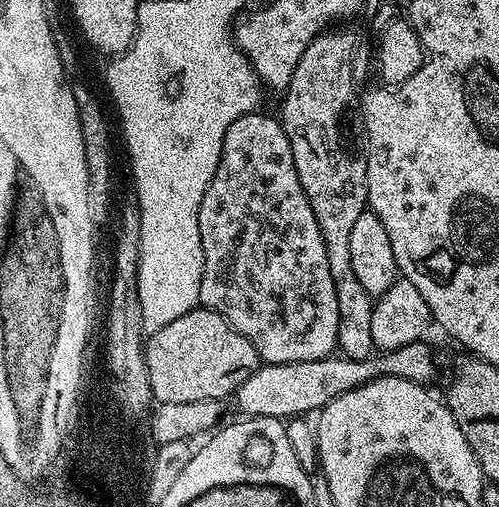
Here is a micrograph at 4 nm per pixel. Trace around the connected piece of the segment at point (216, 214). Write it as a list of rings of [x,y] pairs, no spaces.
[[[264,111],[248,112],[246,116],[235,118],[223,138],[221,161],[215,170],[215,178],[211,178],[211,186],[207,186],[207,194],[203,194],[203,202],[199,206],[199,238],[203,246],[203,274],[199,286],[199,304],[202,308],[210,308],[218,312],[239,334],[243,334],[255,346],[266,364],[286,364],[287,362],[311,362],[322,360],[338,351],[339,338],[339,298],[335,298],[335,278],[331,278],[331,266],[327,260],[327,246],[323,242],[323,234],[319,230],[319,222],[311,210],[311,202],[299,182],[299,174],[295,170],[295,158],[291,150],[291,142],[283,130],[280,119],[276,115],[264,116]]]

